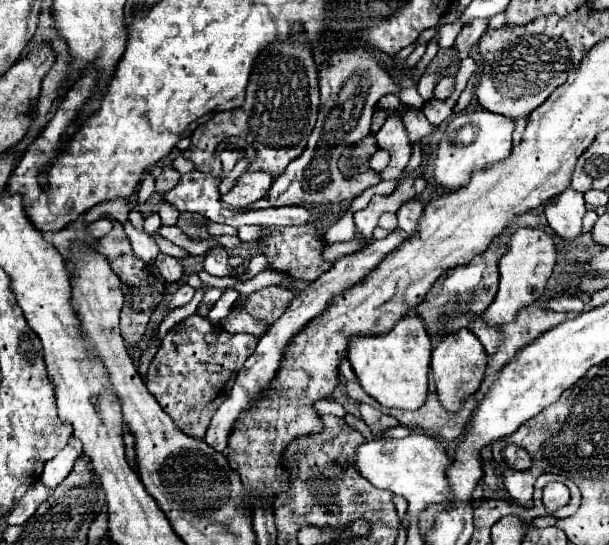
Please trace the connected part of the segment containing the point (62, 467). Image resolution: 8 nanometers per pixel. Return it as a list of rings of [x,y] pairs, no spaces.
[[[67,445],[62,452],[58,452],[52,460],[46,462],[40,480],[46,482],[46,486],[50,486],[50,488],[58,486],[58,484],[72,472],[73,466],[79,455],[77,450]]]

